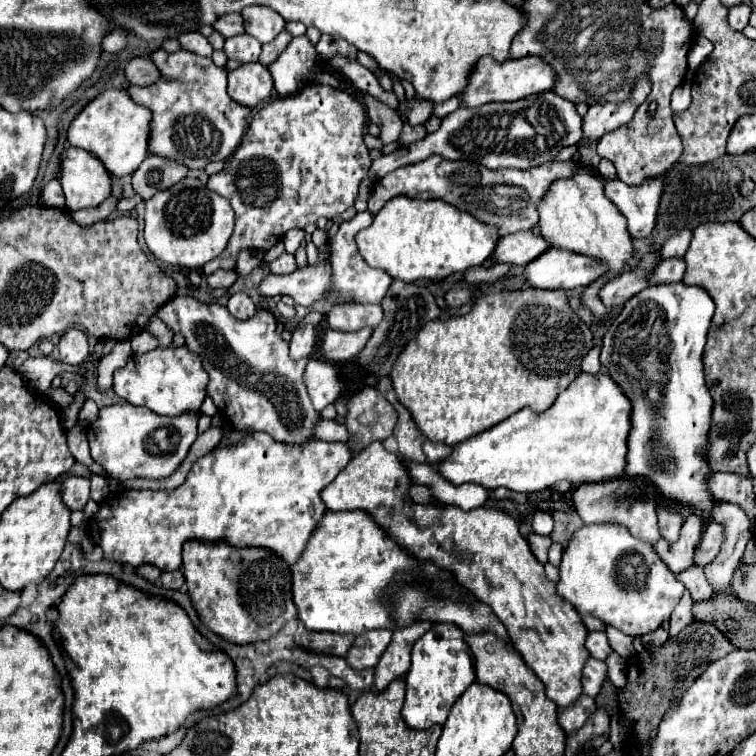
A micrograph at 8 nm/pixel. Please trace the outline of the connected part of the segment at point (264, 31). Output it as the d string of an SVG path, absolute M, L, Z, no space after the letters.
M252 5L250 9L242 9L244 19L244 31L252 37L256 37L260 43L270 43L286 25L274 9L266 9L262 5Z

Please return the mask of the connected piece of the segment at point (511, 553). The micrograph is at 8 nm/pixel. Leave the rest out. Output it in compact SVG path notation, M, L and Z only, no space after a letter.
M376 441L354 455L338 477L322 489L322 503L330 511L366 511L418 561L434 561L440 569L450 569L462 587L492 607L524 663L544 683L548 697L558 707L572 705L582 695L582 667L590 657L584 647L588 631L576 609L554 593L556 583L546 579L544 567L520 535L518 523L500 509L462 511L454 505L442 509L416 505L408 501L408 487L410 477L402 459Z

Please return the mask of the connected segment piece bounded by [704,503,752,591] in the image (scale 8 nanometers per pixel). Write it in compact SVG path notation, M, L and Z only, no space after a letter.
M720 503L714 509L714 521L726 527L726 541L722 541L722 549L718 557L704 567L708 583L716 591L726 591L730 587L732 575L742 561L748 539L752 537L752 523L746 517L744 509L734 503Z

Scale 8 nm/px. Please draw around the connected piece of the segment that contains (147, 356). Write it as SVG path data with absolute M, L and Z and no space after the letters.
M172 343L144 353L142 359L138 355L130 357L126 367L115 371L112 389L130 405L144 405L154 413L176 417L182 413L200 413L206 399L206 385L208 373L204 371L200 357L186 345Z

